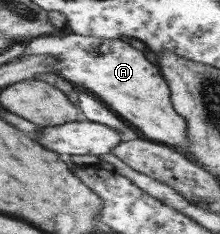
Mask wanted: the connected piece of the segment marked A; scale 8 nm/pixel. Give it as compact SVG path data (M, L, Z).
M70 34L69 36L44 35L24 41L25 49L19 58L50 55L57 60L58 74L78 88L85 89L104 102L112 111L142 130L150 141L175 148L188 156L186 119L176 112L171 92L158 66L148 62L145 53L132 48L121 39L102 39Z

